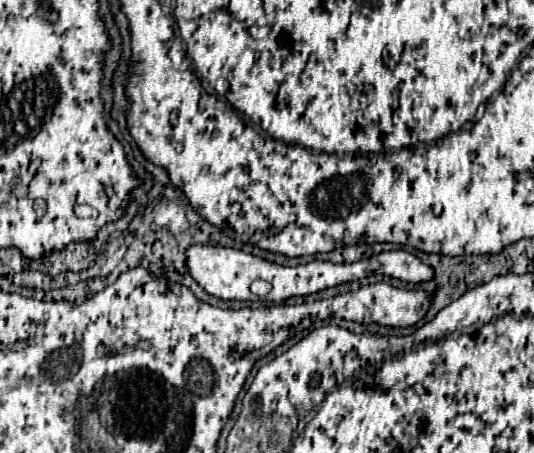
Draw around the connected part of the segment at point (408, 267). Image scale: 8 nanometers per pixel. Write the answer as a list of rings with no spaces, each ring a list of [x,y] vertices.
[[[390,250],[379,254],[381,271],[386,276],[398,278],[402,282],[418,284],[434,278],[434,268],[424,264],[418,256],[410,254],[406,250]]]

